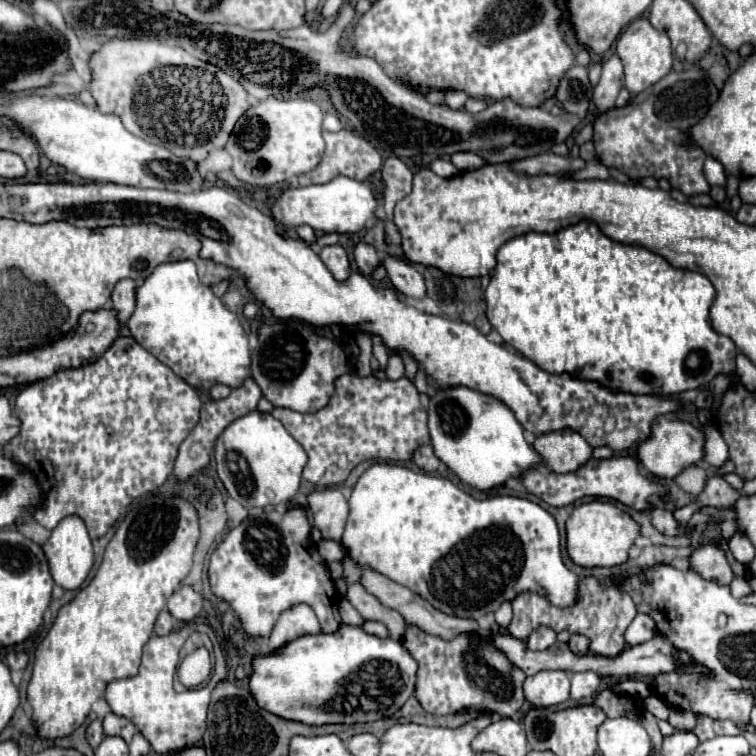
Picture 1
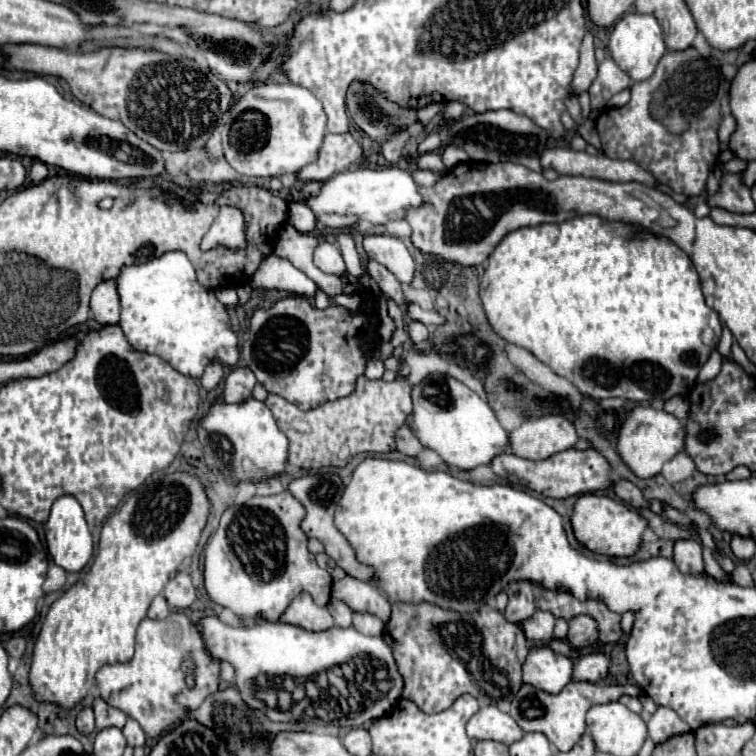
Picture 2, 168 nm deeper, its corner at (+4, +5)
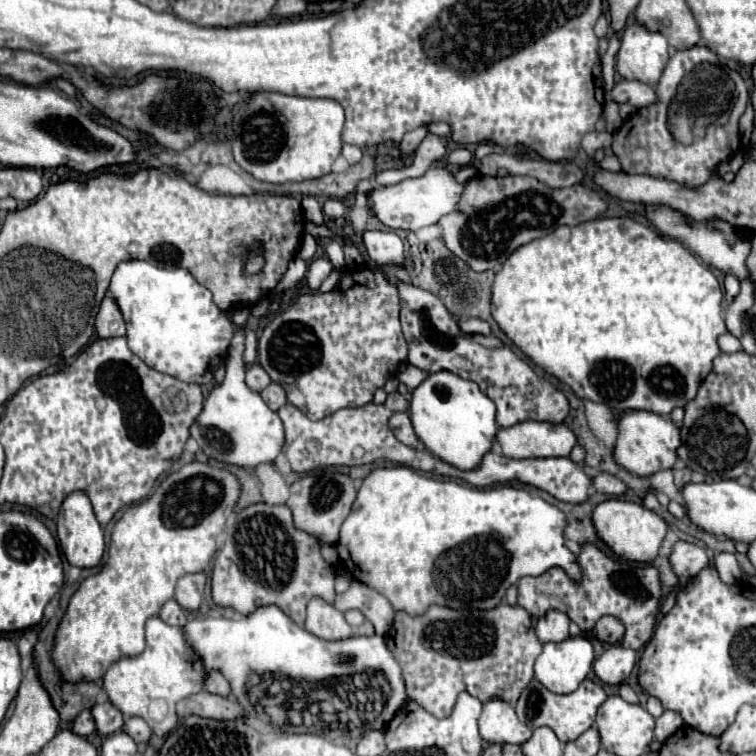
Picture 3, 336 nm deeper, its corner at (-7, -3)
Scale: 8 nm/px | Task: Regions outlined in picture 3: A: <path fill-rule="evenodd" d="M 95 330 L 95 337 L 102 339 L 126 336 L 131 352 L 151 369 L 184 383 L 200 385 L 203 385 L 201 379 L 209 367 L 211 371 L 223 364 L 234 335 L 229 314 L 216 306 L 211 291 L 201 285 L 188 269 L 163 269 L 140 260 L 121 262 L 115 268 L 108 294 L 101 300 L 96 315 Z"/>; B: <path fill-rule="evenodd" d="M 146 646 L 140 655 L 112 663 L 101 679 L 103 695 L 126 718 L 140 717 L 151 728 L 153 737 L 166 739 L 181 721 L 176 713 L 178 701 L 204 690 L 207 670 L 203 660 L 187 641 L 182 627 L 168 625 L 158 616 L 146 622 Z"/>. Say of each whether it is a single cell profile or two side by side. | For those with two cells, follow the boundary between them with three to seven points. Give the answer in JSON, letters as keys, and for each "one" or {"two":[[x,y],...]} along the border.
{"A":{"two":[[108,294],[116,302],[122,315],[126,335]]},"B":"one"}

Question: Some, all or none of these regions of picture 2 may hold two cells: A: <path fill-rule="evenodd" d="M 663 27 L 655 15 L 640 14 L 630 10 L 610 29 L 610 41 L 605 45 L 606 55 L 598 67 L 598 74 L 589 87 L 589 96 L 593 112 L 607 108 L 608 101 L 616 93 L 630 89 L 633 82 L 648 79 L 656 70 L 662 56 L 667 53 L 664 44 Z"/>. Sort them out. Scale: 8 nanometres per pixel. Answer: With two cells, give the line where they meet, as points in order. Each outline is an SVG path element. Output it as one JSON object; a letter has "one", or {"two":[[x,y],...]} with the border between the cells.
{"A":{"two":[[606,54],[629,76],[632,82]]}}

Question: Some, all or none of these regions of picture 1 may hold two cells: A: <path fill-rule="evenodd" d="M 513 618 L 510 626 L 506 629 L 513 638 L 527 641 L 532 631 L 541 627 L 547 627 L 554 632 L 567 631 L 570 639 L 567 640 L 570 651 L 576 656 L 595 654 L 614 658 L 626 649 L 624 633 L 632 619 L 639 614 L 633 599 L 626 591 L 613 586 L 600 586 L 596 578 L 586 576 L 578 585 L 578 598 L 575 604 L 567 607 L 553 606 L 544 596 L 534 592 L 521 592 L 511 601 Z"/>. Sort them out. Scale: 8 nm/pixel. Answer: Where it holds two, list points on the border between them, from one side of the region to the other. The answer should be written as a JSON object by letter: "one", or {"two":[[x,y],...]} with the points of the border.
{"A":{"two":[[570,635],[573,633],[583,635],[588,640],[587,647],[589,652]]}}

